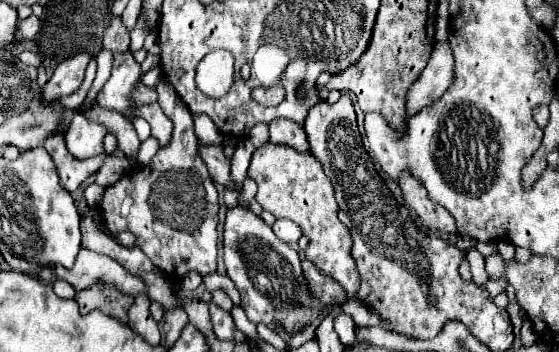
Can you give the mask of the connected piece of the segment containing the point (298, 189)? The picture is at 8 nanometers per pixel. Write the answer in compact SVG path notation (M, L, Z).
M267 142L255 150L249 166L249 176L257 182L259 190L255 200L263 210L269 210L275 218L293 220L303 236L309 238L307 258L319 266L325 274L331 274L347 293L348 299L354 299L359 289L355 260L351 258L351 234L337 218L337 202L333 196L331 180L323 174L319 160L313 154L299 154L289 146L275 146Z

